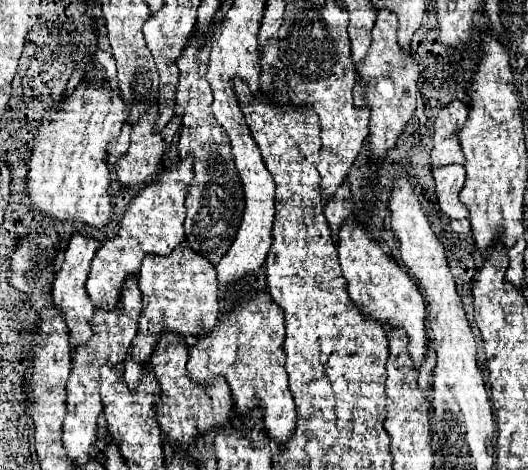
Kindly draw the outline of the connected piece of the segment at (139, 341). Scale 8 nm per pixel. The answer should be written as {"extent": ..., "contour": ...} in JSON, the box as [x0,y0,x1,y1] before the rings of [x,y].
{"extent":[123,241,219,389],"contour":[[[185,241],[181,243],[181,247],[175,247],[175,251],[167,257],[161,255],[143,257],[143,265],[139,271],[139,289],[143,293],[139,331],[131,343],[131,351],[127,351],[127,359],[123,361],[125,381],[129,389],[135,389],[139,385],[143,365],[149,361],[151,353],[155,351],[157,339],[163,331],[167,329],[175,331],[185,339],[197,337],[203,327],[211,331],[219,315],[219,297],[217,297],[219,283],[215,275],[215,265],[203,259],[199,253],[191,251],[191,247],[187,247]]]}

